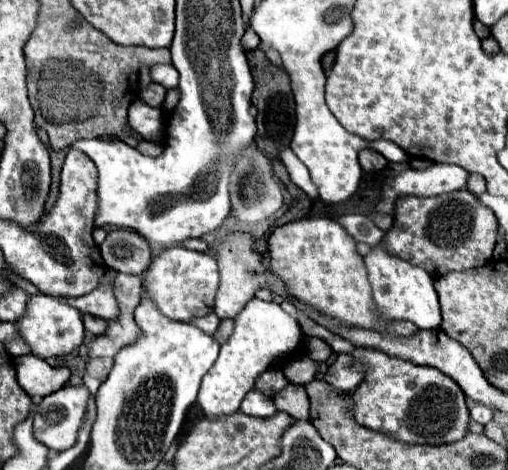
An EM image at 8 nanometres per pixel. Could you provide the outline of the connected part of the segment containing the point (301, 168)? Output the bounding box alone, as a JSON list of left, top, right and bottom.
[282,147,318,199]

